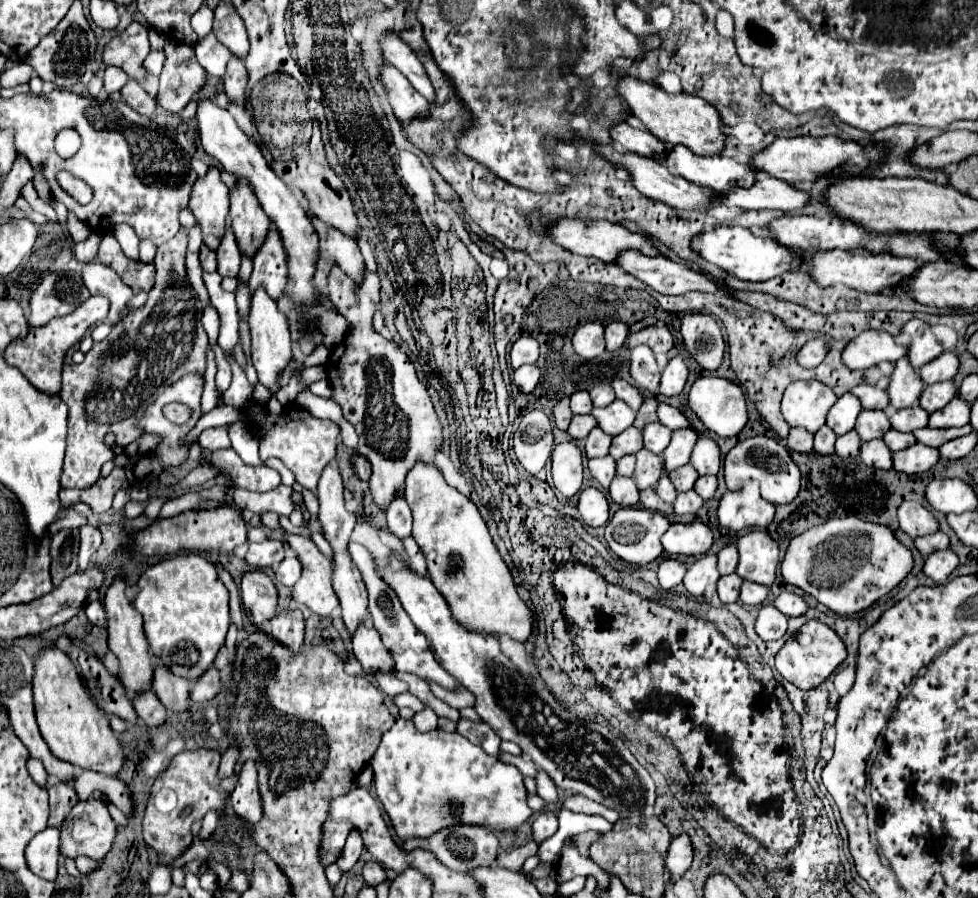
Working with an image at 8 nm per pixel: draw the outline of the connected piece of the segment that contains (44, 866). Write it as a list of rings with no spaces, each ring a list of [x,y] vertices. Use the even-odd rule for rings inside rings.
[[[47,827],[45,831],[37,833],[25,851],[27,867],[47,879],[53,881],[57,877],[57,863],[59,863],[59,829]]]

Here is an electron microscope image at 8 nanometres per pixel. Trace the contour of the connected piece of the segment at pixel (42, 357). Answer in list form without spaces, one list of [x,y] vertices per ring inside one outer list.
[[[89,297],[81,307],[77,307],[77,311],[65,315],[65,317],[55,317],[51,319],[47,325],[39,327],[39,329],[31,329],[29,335],[25,339],[17,339],[13,341],[7,351],[3,353],[3,359],[11,365],[17,367],[27,381],[31,381],[33,387],[37,387],[43,393],[51,393],[57,395],[59,387],[61,387],[61,369],[63,369],[63,361],[65,361],[65,351],[79,343],[89,327],[93,327],[95,323],[101,323],[107,317],[109,311],[109,303],[103,297]]]

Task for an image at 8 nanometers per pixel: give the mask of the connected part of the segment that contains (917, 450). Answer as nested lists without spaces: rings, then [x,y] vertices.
[[[915,443],[905,451],[893,453],[893,469],[907,475],[929,471],[937,461],[939,461],[939,449],[923,447],[921,443]]]

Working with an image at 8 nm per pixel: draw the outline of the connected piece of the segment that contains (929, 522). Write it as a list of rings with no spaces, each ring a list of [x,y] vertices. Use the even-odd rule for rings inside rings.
[[[919,501],[901,503],[901,507],[899,507],[899,525],[911,539],[917,539],[917,537],[939,531],[939,521]]]

